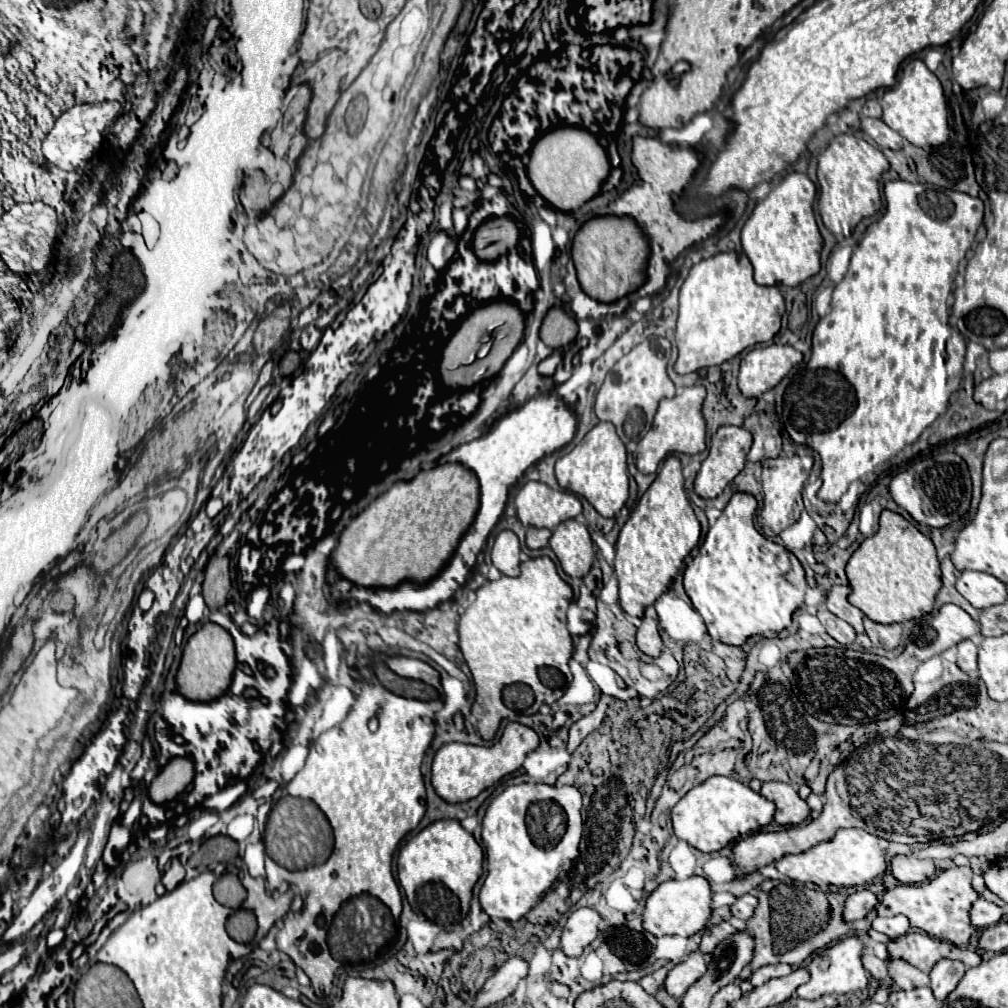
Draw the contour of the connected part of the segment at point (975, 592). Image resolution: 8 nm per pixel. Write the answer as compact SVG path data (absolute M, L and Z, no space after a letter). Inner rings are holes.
M965 570L957 580L957 590L979 610L1003 604L1007 600L1007 586L999 582L999 578L983 572Z

